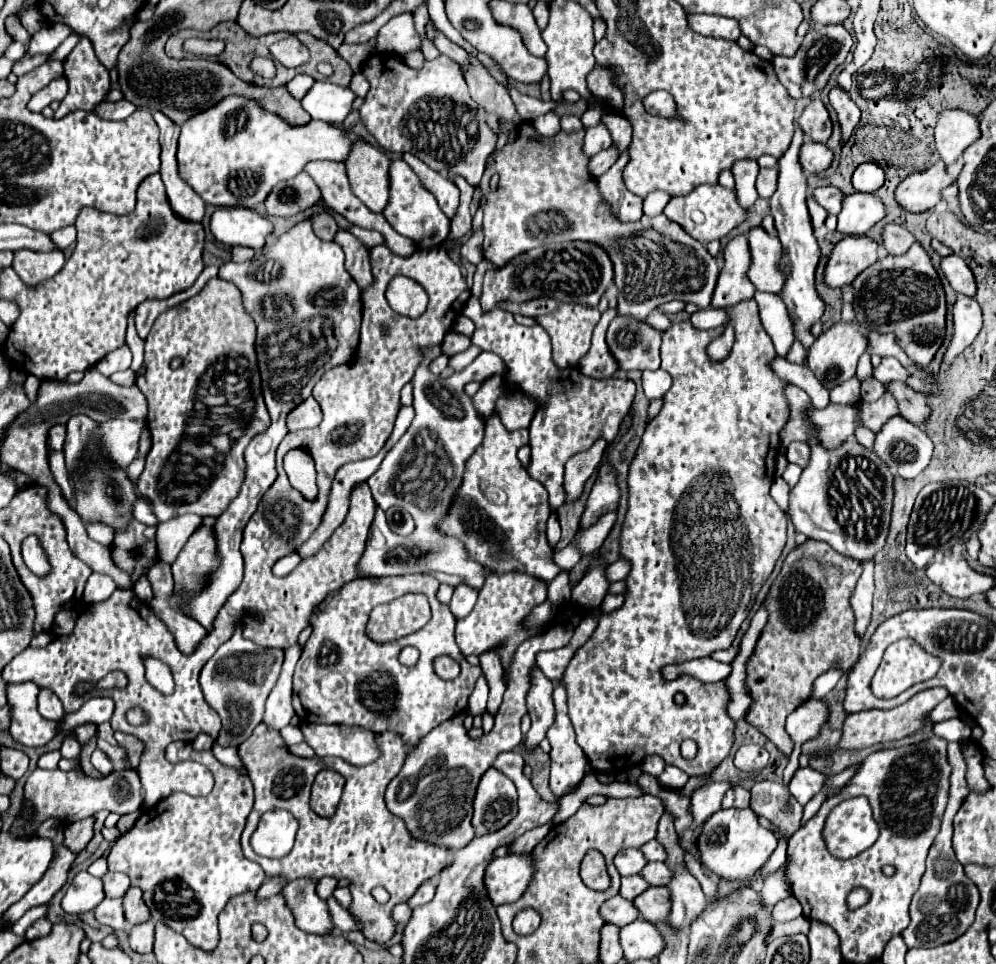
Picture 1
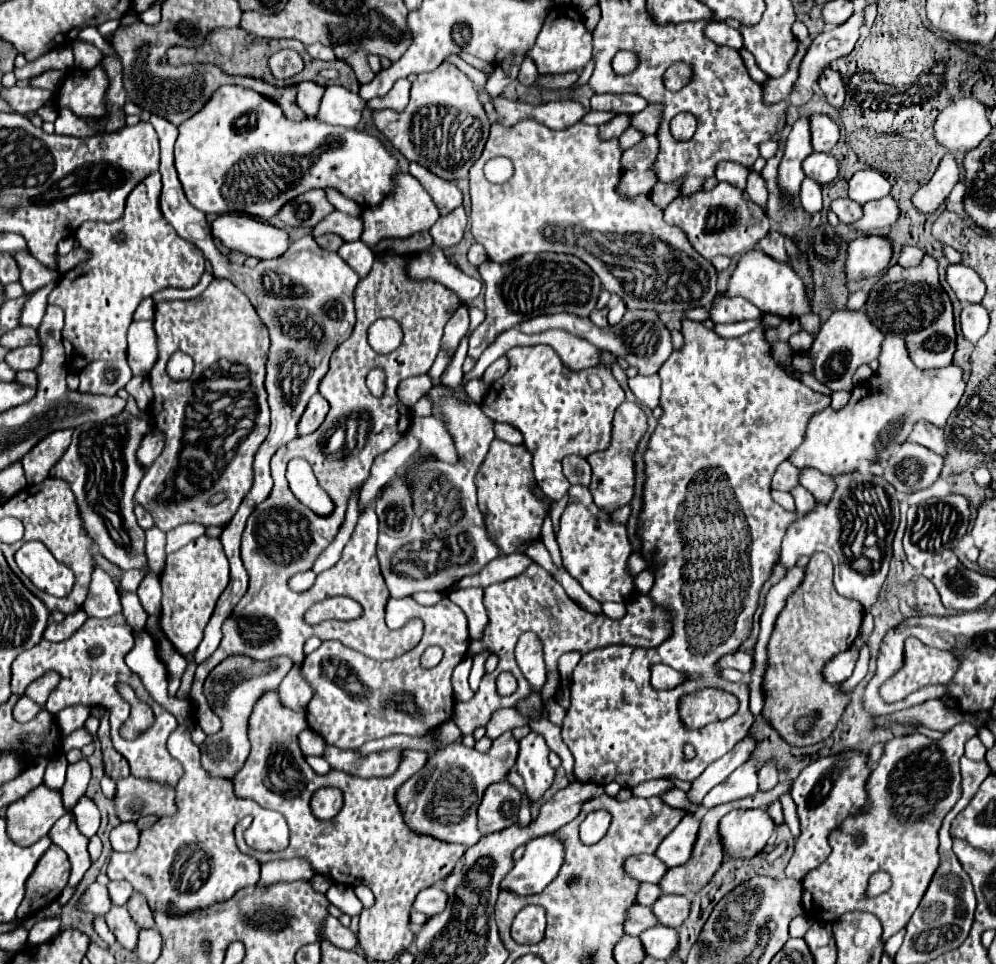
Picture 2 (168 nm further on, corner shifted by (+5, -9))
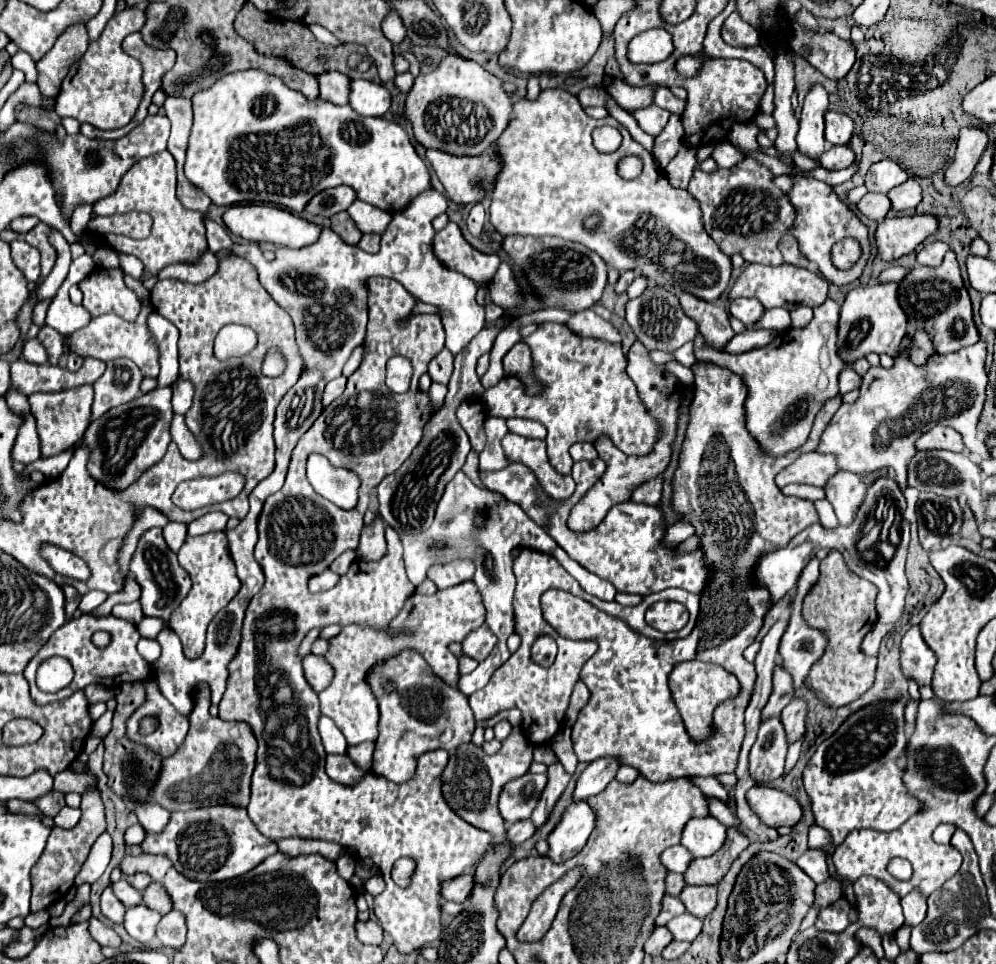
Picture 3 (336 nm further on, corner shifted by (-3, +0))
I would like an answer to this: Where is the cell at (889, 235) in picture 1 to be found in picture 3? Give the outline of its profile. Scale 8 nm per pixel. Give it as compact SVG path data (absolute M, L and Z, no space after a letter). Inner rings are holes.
M936 240L936 242L926 244L926 246L918 252L916 260L918 260L920 266L938 266L938 264L942 262L942 258L944 258L944 254L946 254L948 250L950 250L948 244Z

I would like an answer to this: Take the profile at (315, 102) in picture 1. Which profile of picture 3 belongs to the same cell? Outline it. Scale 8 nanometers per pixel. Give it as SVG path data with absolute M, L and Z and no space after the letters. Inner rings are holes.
M350 80L348 106L362 116L382 116L390 108L390 92L382 84Z

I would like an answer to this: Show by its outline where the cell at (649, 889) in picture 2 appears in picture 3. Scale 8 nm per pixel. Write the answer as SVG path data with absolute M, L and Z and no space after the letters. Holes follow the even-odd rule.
M668 872L668 876L666 876L666 894L668 894L668 896L678 896L682 888L684 888L684 878L682 878L682 874L672 874L672 872Z

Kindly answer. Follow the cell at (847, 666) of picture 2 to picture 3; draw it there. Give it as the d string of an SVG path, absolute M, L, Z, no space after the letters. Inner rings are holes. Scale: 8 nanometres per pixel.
M876 624L866 636L864 636L864 640L862 640L862 650L864 650L864 654L868 654L868 656L878 656L878 646L880 646L880 640L884 638L884 634L888 632L892 628L892 624Z

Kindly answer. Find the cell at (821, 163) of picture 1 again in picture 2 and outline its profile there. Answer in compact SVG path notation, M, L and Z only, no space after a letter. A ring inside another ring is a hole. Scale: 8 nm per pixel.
M812 153L804 161L804 173L814 181L826 185L838 175L838 159L832 153Z

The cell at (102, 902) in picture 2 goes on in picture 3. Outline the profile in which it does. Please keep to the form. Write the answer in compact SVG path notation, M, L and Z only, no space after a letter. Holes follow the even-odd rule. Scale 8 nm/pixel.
M124 878L118 880L118 882L112 882L110 888L114 890L116 898L118 898L124 906L136 906L136 904L142 902L142 892L134 890L134 888L124 880Z

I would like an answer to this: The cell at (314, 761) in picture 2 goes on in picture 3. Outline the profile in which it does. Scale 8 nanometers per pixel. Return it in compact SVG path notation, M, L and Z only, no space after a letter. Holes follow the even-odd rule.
M328 754L326 756L326 774L342 784L354 784L356 780L360 780L360 776L364 776L366 772L356 768L354 762L346 756L346 754Z

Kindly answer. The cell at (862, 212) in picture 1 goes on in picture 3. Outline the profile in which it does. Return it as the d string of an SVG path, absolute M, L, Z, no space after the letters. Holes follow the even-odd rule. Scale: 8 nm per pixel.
M906 180L904 184L892 188L888 192L888 198L892 202L892 210L908 210L908 208L914 208L922 196L920 196L920 186L916 180Z

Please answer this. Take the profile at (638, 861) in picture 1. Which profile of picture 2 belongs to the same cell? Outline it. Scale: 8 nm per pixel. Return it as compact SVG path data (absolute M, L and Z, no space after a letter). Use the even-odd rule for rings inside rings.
M656 855L628 857L624 867L634 879L638 879L642 883L658 883L660 877L664 877L664 873L668 871L668 867Z

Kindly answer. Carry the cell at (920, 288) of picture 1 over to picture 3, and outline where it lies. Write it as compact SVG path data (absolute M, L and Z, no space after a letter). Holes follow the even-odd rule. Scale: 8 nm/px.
M952 250L946 252L940 266L916 266L908 270L904 280L898 284L898 302L908 316L910 328L924 330L932 338L936 354L950 354L978 342L970 296L962 284L960 268Z

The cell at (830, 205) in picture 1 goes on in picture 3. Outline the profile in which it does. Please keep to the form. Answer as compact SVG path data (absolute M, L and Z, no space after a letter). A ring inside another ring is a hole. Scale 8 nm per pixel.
M868 192L868 194L862 196L862 200L856 206L870 220L882 220L890 212L890 204L888 204L888 196L886 194Z

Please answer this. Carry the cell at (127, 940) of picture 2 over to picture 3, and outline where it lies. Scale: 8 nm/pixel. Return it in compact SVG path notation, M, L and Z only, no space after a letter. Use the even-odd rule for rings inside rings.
M144 904L130 906L126 908L126 914L124 914L124 928L134 940L142 944L150 944L150 940L156 934L156 924L160 922L160 918L162 916L158 912L152 912Z

